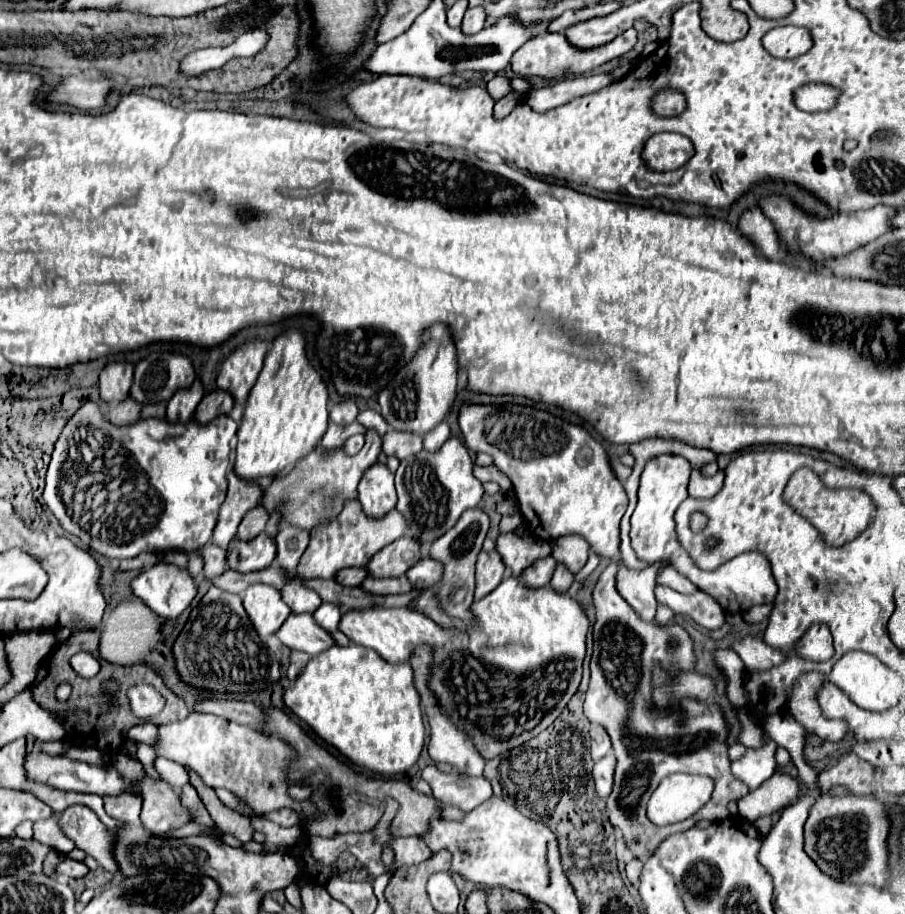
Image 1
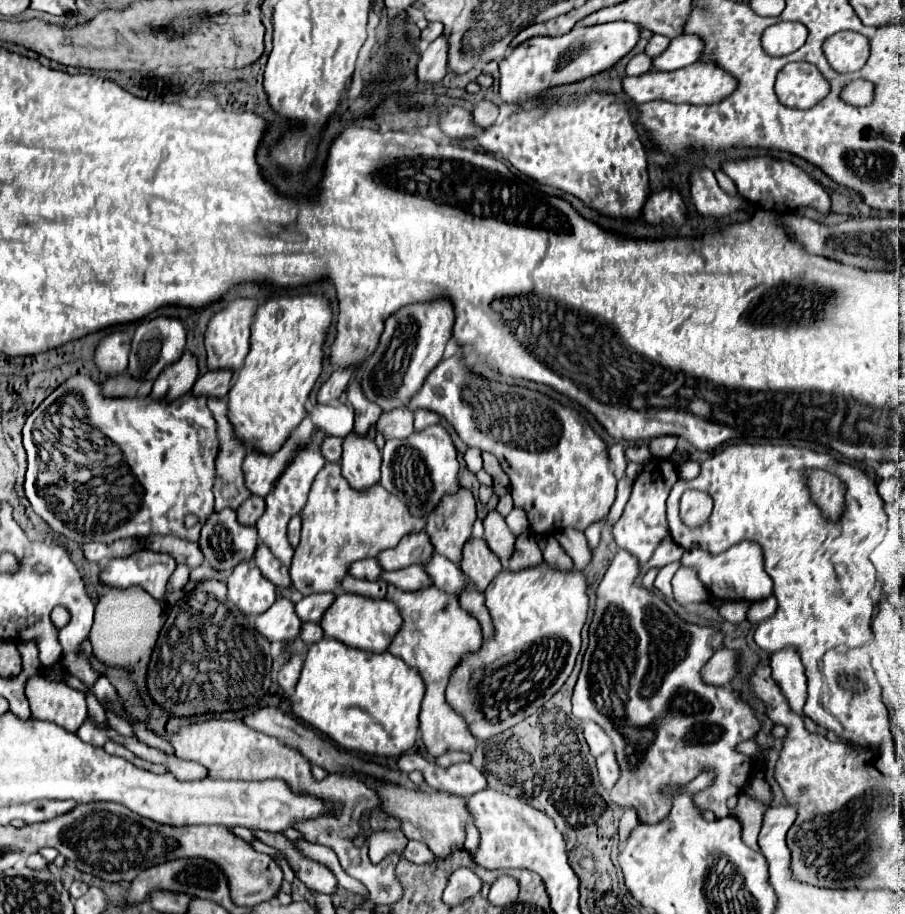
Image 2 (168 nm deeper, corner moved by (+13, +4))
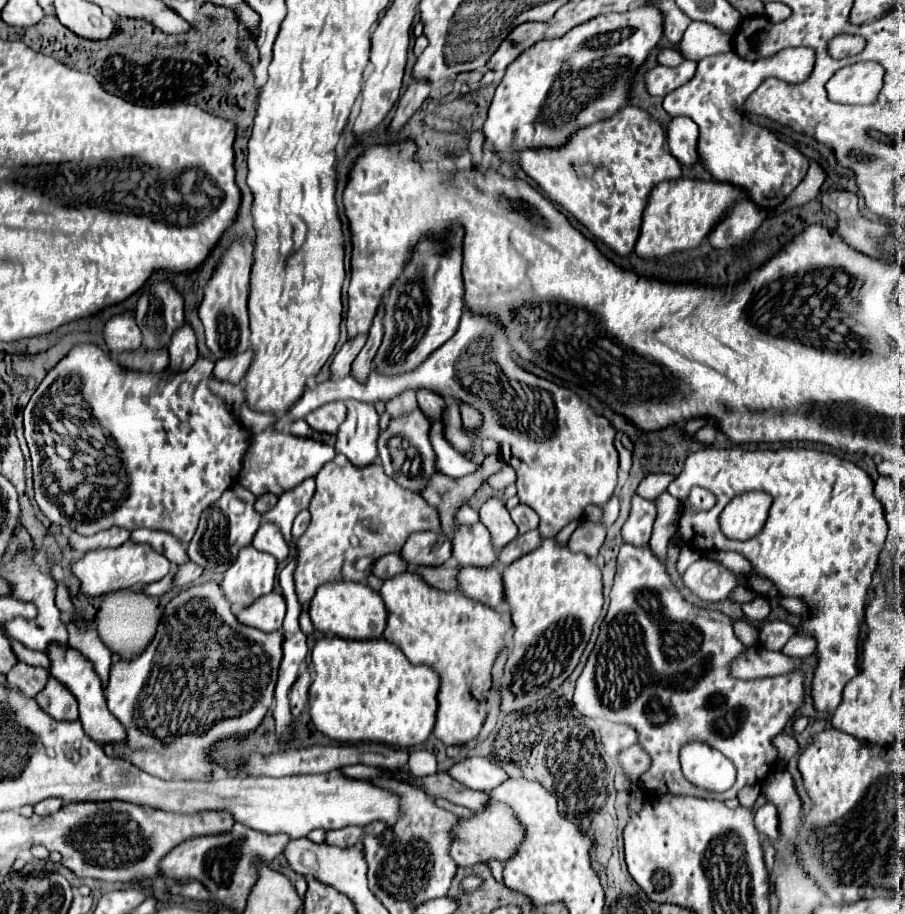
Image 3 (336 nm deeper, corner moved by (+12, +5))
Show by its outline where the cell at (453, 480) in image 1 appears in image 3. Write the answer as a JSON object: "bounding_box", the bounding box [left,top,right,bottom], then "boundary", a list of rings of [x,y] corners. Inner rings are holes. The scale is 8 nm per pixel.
{"bounding_box":[378,409,436,493],"boundary":[[[420,409],[404,415],[402,419],[392,419],[388,429],[380,433],[378,457],[382,461],[384,473],[390,475],[400,487],[414,493],[422,493],[432,475],[436,475],[436,453],[430,443],[430,421],[420,413]]]}

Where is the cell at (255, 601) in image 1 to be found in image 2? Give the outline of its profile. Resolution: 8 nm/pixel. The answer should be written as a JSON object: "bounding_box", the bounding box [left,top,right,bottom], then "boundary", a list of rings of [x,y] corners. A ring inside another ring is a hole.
{"bounding_box":[227,560,275,616],"boundary":[[[245,560],[243,564],[237,564],[233,574],[227,580],[227,596],[229,600],[249,616],[257,616],[259,612],[265,612],[275,602],[275,586],[261,576],[261,570],[251,564],[251,560]]]}

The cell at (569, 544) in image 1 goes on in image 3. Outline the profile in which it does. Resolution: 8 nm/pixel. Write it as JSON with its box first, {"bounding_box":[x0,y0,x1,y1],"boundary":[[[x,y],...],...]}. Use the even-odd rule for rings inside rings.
{"bounding_box":[568,521,606,559],"boundary":[[[582,521],[582,523],[578,525],[578,529],[572,533],[568,547],[570,547],[570,551],[574,551],[574,553],[584,553],[584,555],[588,555],[590,559],[596,559],[598,549],[600,549],[602,543],[604,543],[604,537],[606,537],[606,529],[604,529],[600,523]]]}

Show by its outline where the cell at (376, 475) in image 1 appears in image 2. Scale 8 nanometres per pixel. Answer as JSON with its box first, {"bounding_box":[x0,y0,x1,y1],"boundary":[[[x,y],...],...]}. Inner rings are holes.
{"bounding_box":[341,432,381,490],"boundary":[[[351,432],[343,438],[341,466],[343,476],[351,484],[351,488],[365,490],[381,476],[381,452],[371,438]]]}

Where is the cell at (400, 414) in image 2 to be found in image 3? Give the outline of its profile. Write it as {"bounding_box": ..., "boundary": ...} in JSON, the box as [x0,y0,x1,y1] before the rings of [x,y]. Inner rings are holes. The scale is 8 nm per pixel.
{"bounding_box":[386,391,416,417],"boundary":[[[406,391],[402,395],[398,395],[398,399],[392,399],[390,403],[386,403],[386,411],[390,413],[390,417],[402,417],[410,411],[414,411],[416,405],[416,393],[414,391]]]}

